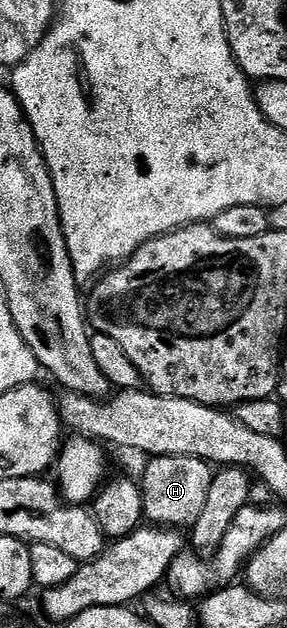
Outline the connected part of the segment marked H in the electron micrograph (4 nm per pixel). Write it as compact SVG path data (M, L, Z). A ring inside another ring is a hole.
M154 456L145 473L139 476L145 520L158 528L192 529L207 503L207 494L215 475L214 465L190 456Z

